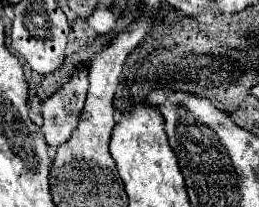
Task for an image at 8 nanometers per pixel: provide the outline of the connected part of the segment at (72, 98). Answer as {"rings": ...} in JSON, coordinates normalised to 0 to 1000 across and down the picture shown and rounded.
{"rings":[[[309,309],[270,386],[201,464],[162,493],[170,609],[162,647],[185,705],[232,705],[278,647],[301,599],[301,560],[317,541],[324,483],[340,444],[340,329]]]}

